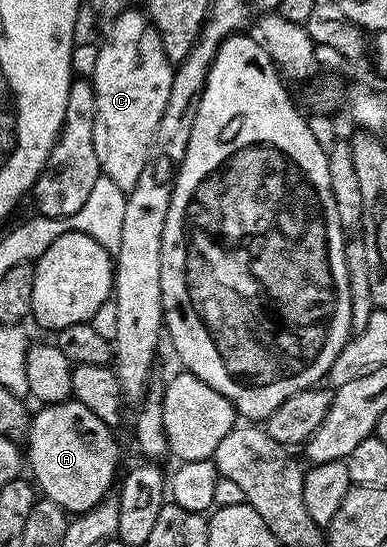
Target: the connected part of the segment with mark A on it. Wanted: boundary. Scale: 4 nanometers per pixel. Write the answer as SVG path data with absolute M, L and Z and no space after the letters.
M76 400L67 402L55 402L45 404L40 407L41 411L32 415L29 429L27 431L27 466L33 469L31 473L32 481L36 489L44 497L49 498L55 504L59 504L70 515L76 516L85 514L91 508L95 508L99 503L106 501L110 497L109 489L114 489L119 478L117 465L121 462L121 450L117 447L117 438L114 431L95 412L83 408Z

